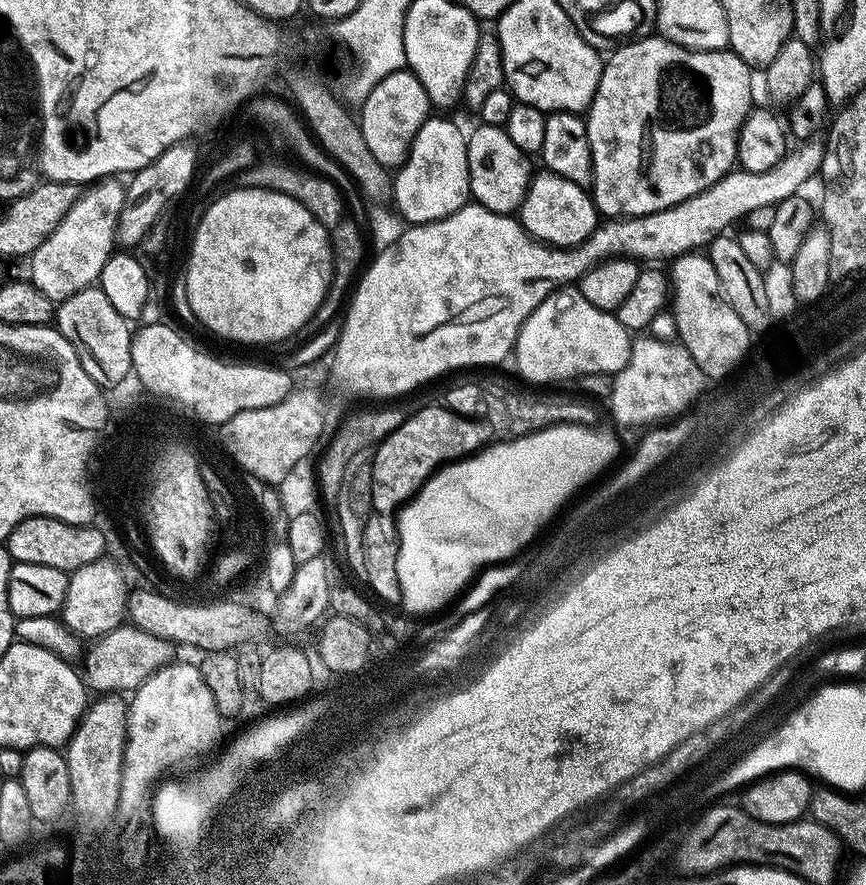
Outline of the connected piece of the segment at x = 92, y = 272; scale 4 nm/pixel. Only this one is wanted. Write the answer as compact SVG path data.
M105 178L85 187L80 193L78 202L70 206L66 218L58 222L54 234L32 251L30 279L46 298L59 302L78 294L78 290L93 287L102 274L102 266L111 258L116 238L116 222L124 205L126 191L119 179Z

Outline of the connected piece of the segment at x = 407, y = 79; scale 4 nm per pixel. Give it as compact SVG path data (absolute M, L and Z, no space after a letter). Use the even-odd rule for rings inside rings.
M401 70L382 78L374 90L359 105L358 119L362 138L366 138L366 146L370 154L382 162L382 166L389 170L399 169L412 149L412 140L422 130L422 126L430 119L433 111L430 98L426 90L422 90L422 82L413 72Z

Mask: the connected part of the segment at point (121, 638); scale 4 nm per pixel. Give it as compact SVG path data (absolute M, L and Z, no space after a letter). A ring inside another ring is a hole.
M131 622L119 624L105 636L99 637L92 649L87 649L83 659L82 679L89 689L96 694L131 694L165 664L173 663L172 649L174 644L170 640L162 640L146 630L137 628Z

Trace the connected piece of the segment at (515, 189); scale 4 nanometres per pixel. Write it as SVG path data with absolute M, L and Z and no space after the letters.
M477 123L473 132L467 133L468 145L466 146L466 162L470 174L470 196L475 203L482 205L486 210L497 212L503 216L519 213L522 202L528 193L528 187L534 175L534 167L530 161L529 153L518 150L514 141L510 139L507 130L498 126Z

